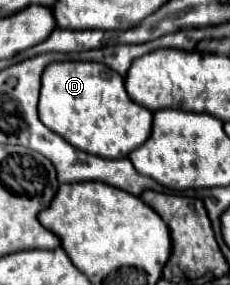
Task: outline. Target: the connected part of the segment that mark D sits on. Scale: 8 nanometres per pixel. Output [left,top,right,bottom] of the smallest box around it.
[38,61,152,159]

